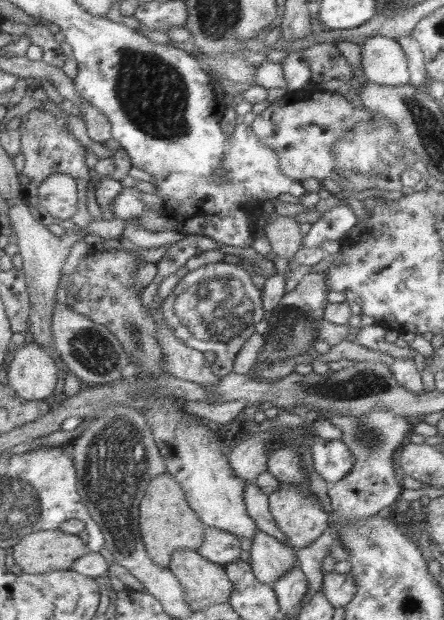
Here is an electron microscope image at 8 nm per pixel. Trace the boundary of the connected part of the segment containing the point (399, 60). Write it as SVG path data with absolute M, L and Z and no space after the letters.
M377 35L362 47L362 67L370 82L393 86L408 84L406 60L395 39Z

